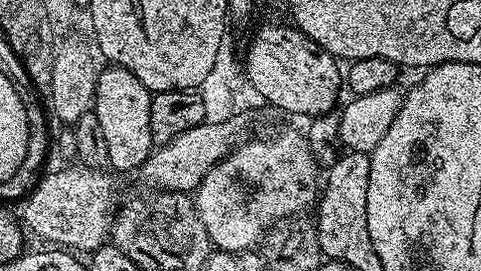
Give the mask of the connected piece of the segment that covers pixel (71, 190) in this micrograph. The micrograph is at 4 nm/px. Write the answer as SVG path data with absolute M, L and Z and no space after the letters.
M75 166L76 168L60 168L57 172L45 171L41 175L40 179L36 181L36 187L28 193L26 199L23 201L24 204L24 216L22 215L22 224L29 233L32 232L40 240L45 240L45 245L48 246L59 246L64 250L75 250L80 254L91 254L96 251L96 249L101 248L104 243L106 243L106 230L111 229L112 219L116 216L116 210L118 207L118 199L116 200L116 184L111 180L110 177L104 176L105 174L101 169L98 168L86 168L83 166Z

